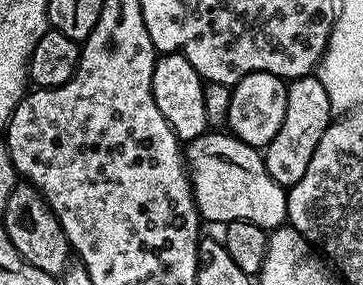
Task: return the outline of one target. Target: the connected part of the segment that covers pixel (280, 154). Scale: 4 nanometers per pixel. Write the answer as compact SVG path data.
M312 73L290 80L287 83L285 121L281 121L277 137L273 137L273 141L269 141L262 152L263 164L267 167L269 177L273 177L273 181L277 181L285 189L290 189L297 181L301 181L301 177L305 177L305 169L309 169L313 149L317 149L317 141L321 141L321 133L325 133L332 121L329 93L325 93L325 85L321 85L318 74Z

